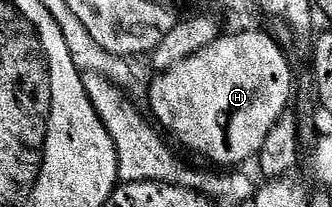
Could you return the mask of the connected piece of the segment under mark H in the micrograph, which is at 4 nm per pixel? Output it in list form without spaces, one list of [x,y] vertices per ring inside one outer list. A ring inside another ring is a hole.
[[[261,31],[250,34],[227,34],[222,35],[214,43],[210,43],[210,47],[206,47],[202,51],[198,51],[194,55],[190,55],[190,59],[182,59],[182,63],[178,63],[174,67],[163,70],[149,84],[146,89],[146,101],[152,104],[151,116],[158,122],[161,130],[173,133],[182,144],[188,149],[193,149],[196,153],[201,153],[204,157],[209,157],[213,161],[211,164],[216,167],[240,167],[243,161],[250,162],[260,152],[263,141],[266,139],[270,129],[274,123],[278,121],[285,109],[289,108],[290,102],[294,97],[294,89],[292,93],[292,69],[288,66],[288,61],[284,58],[284,53],[280,50],[280,45],[272,37],[267,37],[267,32]]]

